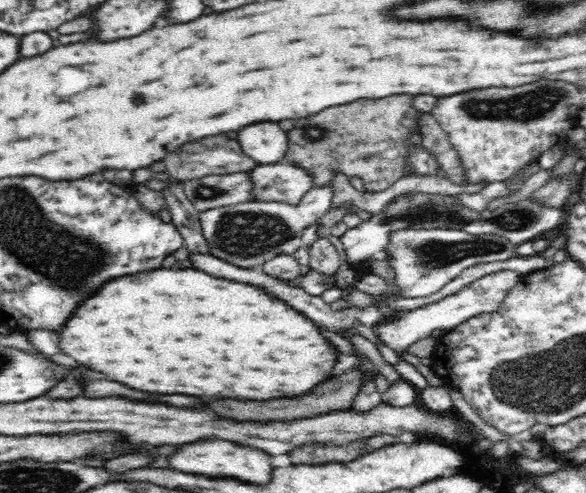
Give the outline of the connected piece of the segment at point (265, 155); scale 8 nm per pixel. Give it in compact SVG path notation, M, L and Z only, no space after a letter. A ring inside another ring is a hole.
M257 123L243 127L237 133L245 155L258 164L283 161L287 153L287 133L277 123Z

